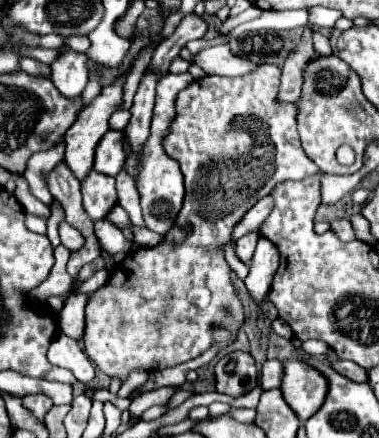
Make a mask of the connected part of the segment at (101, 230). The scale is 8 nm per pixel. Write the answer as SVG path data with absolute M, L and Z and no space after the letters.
M101 219L95 223L95 235L99 235L99 239L109 255L127 253L133 247L133 243L107 219Z

